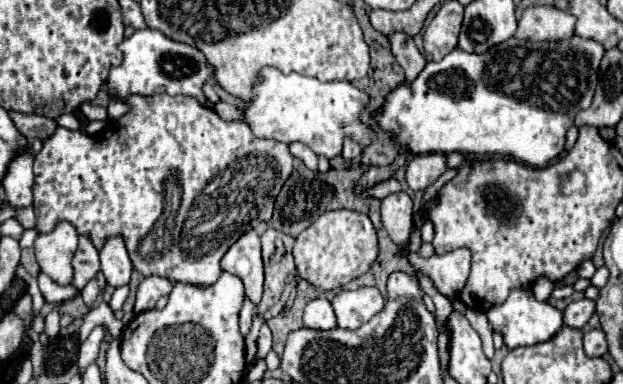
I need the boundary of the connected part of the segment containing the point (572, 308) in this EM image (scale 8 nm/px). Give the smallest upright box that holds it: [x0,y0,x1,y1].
[564,298,596,328]

